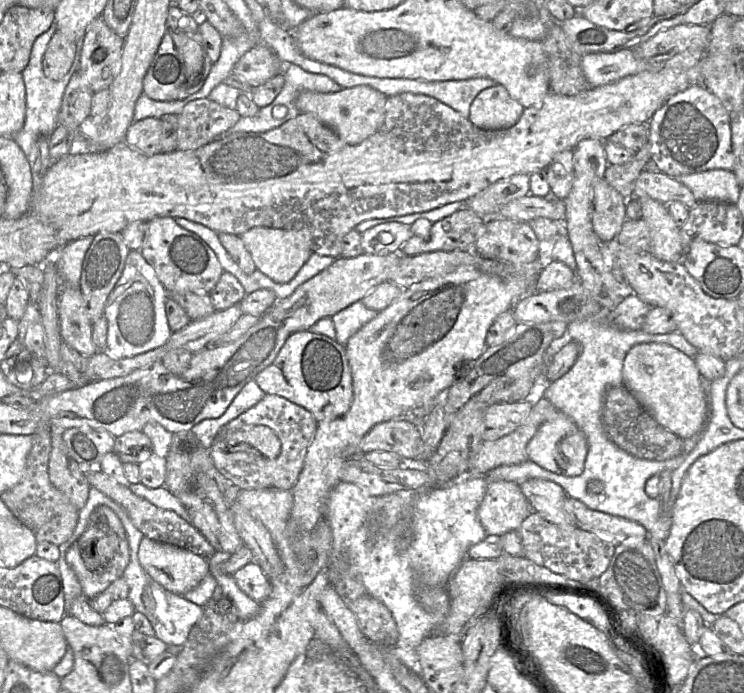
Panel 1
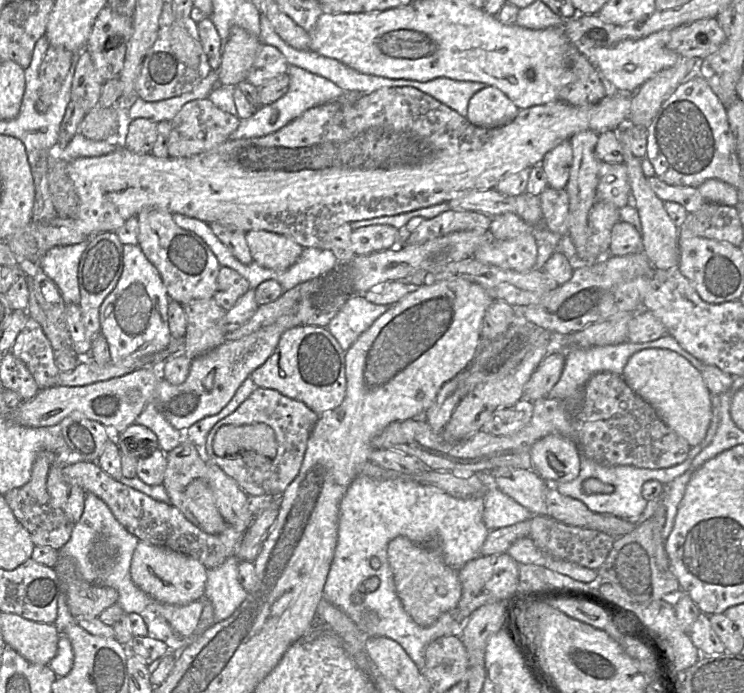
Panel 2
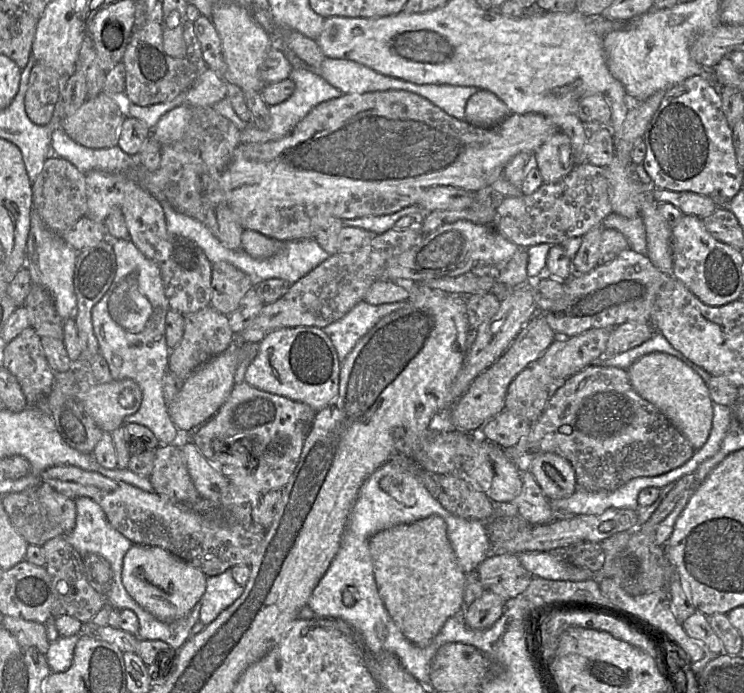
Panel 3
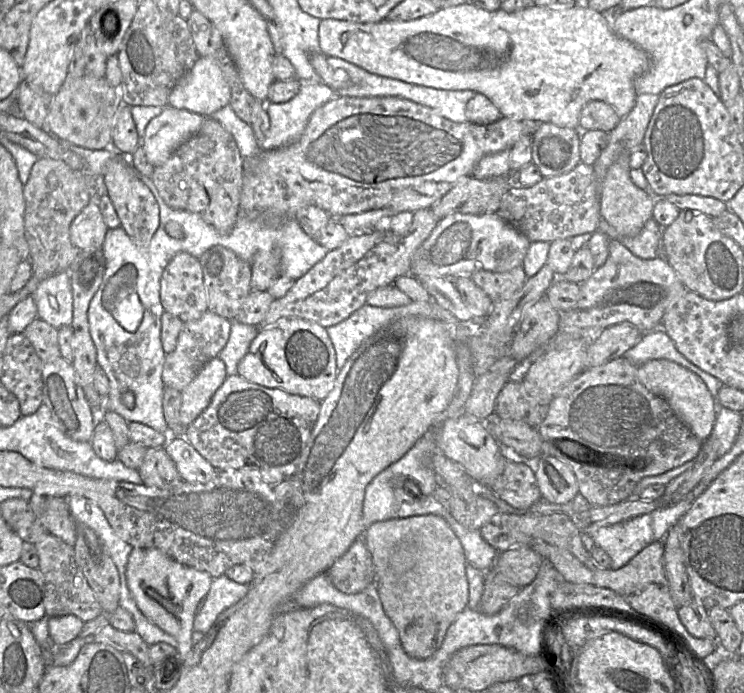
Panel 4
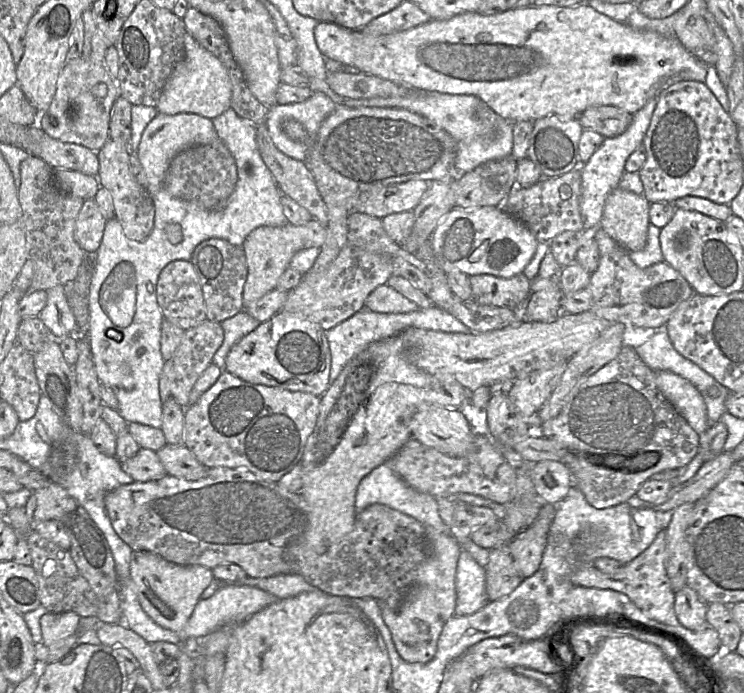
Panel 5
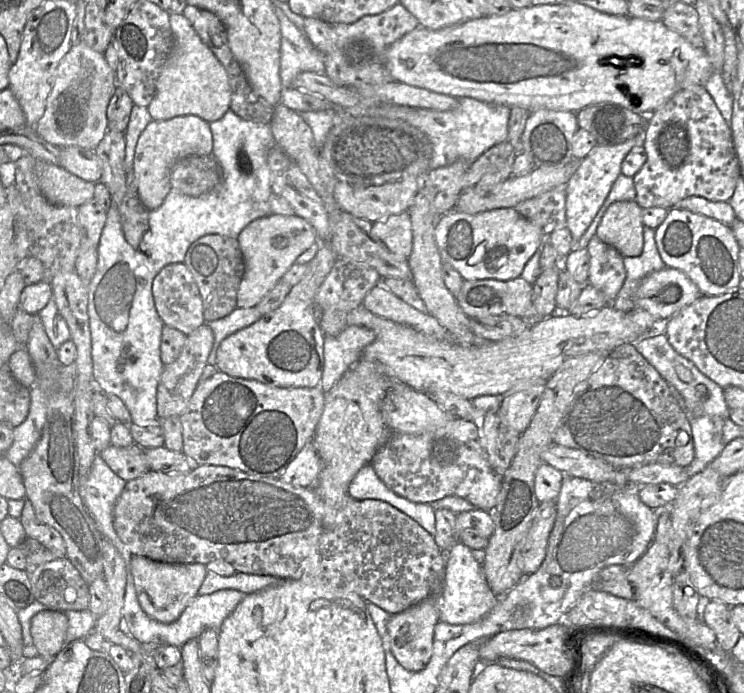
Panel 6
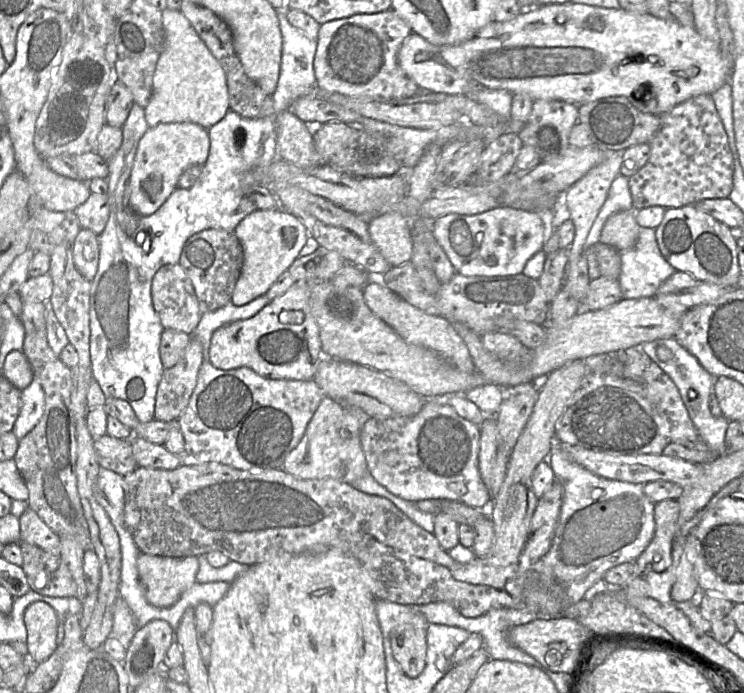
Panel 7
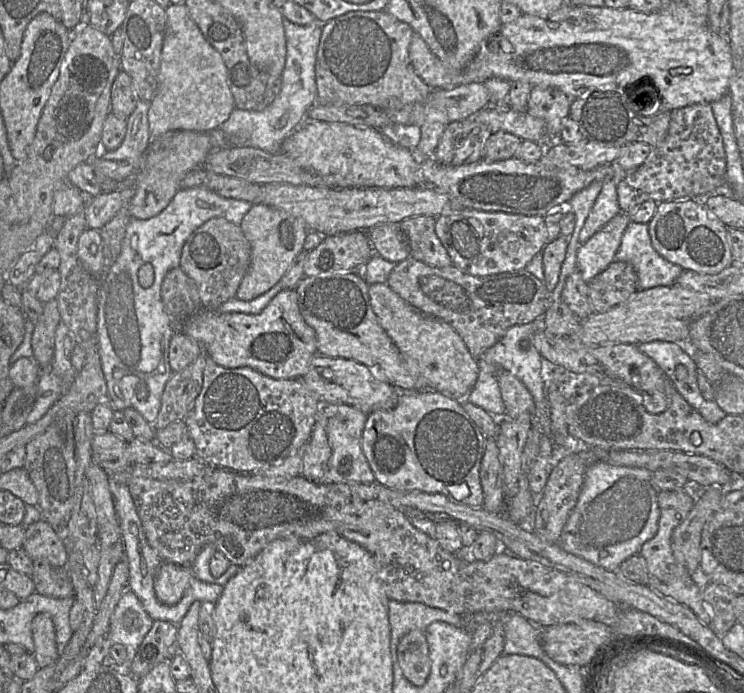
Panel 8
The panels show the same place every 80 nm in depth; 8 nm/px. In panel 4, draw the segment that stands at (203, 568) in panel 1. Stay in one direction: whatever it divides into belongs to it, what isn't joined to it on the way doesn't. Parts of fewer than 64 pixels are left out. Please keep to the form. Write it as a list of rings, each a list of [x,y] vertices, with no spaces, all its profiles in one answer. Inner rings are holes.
[[[133,548],[128,557],[126,580],[141,612],[178,642],[177,658],[182,663],[194,646],[193,621],[196,608],[209,592],[213,577],[188,567],[157,548]]]

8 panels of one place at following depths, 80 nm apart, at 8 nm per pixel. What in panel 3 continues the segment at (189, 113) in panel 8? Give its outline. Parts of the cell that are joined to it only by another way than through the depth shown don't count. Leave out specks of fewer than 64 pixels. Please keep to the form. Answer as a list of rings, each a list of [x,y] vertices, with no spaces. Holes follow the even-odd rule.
[[[207,68],[185,94],[186,105],[190,107],[213,107],[227,97],[227,88],[225,82],[213,70]]]

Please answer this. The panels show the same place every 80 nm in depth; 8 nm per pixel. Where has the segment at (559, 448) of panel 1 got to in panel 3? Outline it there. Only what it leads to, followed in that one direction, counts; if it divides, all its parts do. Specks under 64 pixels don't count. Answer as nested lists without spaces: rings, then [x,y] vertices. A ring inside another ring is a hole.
[[[555,453],[536,455],[530,472],[549,500],[569,497],[577,488],[575,471],[571,463]]]

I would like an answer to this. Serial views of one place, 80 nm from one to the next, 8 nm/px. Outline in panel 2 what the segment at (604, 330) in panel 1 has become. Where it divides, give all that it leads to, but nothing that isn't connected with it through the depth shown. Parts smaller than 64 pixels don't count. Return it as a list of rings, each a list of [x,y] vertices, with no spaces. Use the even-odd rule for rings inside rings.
[[[665,334],[657,340],[645,343],[631,343],[624,341],[614,345],[593,346],[589,348],[572,348],[565,352],[565,364],[559,380],[550,390],[547,397],[560,400],[566,404],[571,413],[575,413],[580,407],[583,389],[588,380],[599,372],[613,372],[622,375],[629,358],[643,349],[660,348],[676,352],[687,359],[699,372],[704,371],[705,364],[685,351],[677,340],[669,334]]]

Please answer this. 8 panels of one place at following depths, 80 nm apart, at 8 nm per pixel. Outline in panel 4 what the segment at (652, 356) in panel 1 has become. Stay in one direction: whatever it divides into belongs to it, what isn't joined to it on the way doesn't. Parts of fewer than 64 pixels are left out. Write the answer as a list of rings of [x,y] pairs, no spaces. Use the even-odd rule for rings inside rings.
[[[664,359],[650,360],[638,366],[641,383],[652,393],[664,398],[678,418],[702,442],[712,433],[719,403],[702,379],[681,365]]]

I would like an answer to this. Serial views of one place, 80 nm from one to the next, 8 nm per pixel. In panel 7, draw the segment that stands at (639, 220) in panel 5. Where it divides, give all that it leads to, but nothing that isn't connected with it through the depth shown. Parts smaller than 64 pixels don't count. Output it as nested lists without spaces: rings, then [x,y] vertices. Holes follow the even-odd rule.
[[[619,211],[612,214],[605,222],[599,242],[623,251],[633,248],[638,240],[639,228],[635,211]]]

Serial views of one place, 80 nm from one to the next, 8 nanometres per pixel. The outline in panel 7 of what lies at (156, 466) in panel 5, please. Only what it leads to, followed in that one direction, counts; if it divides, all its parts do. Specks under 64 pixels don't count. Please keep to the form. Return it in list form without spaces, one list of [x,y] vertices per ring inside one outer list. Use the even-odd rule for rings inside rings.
[[[107,433],[94,439],[94,449],[100,467],[125,476],[138,468],[130,440],[112,437]]]

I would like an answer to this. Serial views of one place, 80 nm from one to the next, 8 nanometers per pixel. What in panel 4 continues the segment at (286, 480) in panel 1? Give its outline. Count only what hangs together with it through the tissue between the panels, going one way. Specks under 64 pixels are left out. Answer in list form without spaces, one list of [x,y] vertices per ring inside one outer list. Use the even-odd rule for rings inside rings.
[[[229,375],[207,408],[185,429],[184,438],[217,471],[235,469],[244,475],[260,475],[263,482],[275,486],[296,472],[320,406],[313,398]]]

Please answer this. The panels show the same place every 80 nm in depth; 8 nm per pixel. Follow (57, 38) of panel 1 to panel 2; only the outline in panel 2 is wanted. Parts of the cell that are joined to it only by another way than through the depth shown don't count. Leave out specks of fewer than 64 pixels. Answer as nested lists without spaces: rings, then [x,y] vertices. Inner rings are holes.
[[[50,45],[39,67],[41,83],[40,100],[36,108],[38,112],[46,112],[70,69],[73,52],[62,46]]]

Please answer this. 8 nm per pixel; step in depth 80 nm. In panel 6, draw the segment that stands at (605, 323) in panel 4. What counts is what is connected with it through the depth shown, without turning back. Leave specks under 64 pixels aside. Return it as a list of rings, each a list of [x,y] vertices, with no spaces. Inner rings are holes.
[[[596,235],[587,246],[589,254],[588,283],[600,290],[608,304],[615,301],[626,278],[623,256]],[[665,267],[647,275],[636,292],[636,307],[649,312],[657,320],[668,320],[702,296],[698,287],[681,270]]]

